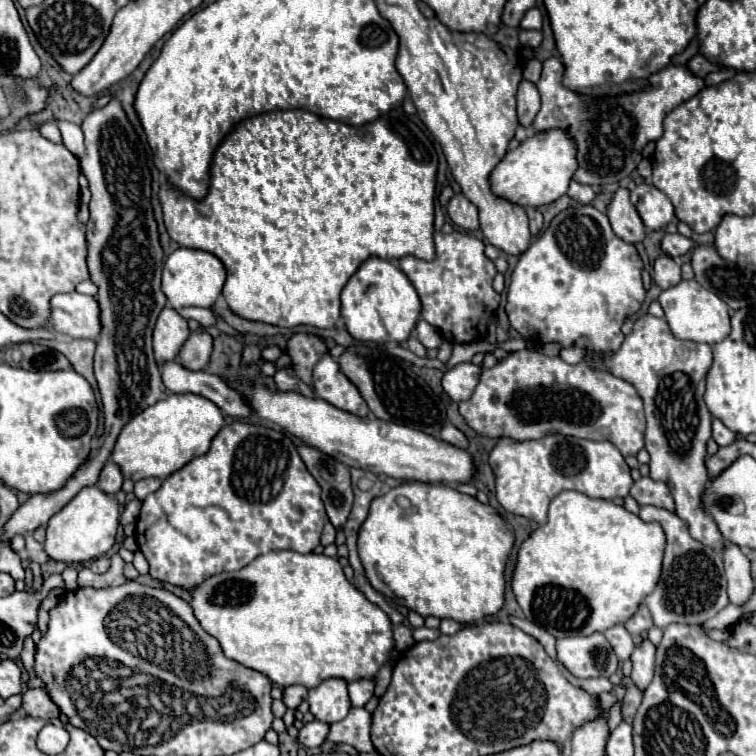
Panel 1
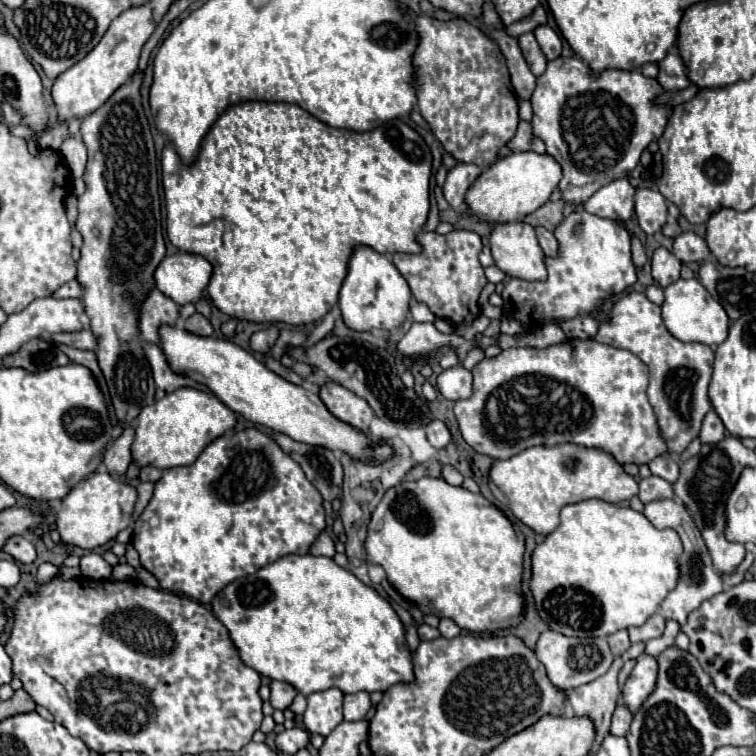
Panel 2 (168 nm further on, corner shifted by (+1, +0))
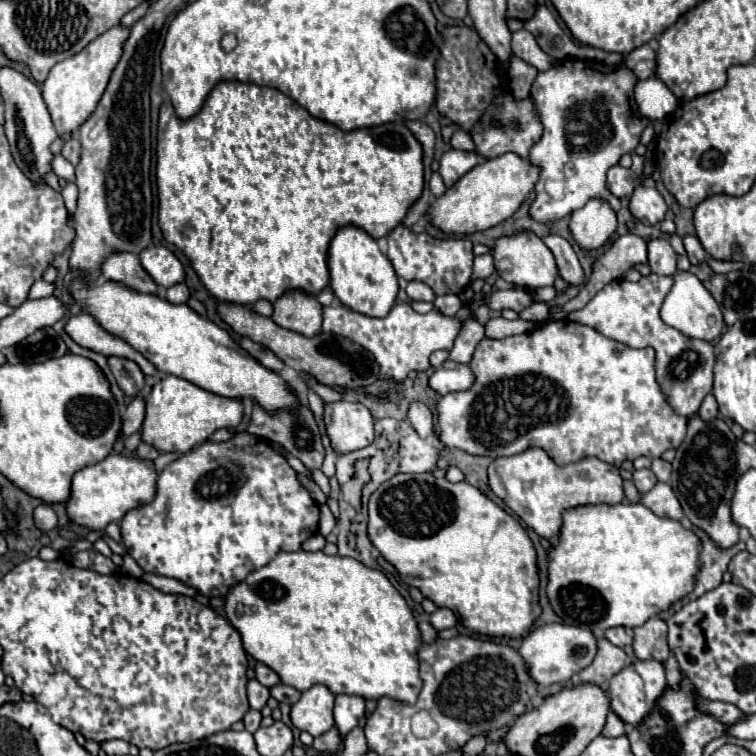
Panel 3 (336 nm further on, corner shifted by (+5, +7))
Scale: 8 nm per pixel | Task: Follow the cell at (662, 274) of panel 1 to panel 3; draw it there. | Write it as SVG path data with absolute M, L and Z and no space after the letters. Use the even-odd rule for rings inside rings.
M651 239L647 245L649 267L657 275L675 275L677 271L677 253L667 239Z

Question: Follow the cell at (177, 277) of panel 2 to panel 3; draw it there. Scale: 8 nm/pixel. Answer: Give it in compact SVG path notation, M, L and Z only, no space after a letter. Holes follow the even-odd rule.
M151 245L139 253L143 269L151 275L157 285L171 287L175 283L185 281L185 271L181 261L163 245Z

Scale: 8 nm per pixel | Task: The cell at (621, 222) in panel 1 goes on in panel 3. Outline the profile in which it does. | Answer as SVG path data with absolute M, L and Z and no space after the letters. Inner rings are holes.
M621 165L609 167L609 171L607 171L607 187L619 199L629 197L633 193L633 189L635 189L633 171L631 169L625 169Z

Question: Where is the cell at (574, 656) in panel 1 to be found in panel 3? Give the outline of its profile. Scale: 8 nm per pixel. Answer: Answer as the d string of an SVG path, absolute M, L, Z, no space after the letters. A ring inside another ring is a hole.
M549 623L533 629L523 639L519 647L519 655L523 657L527 673L535 683L539 685L565 683L593 661L593 657L597 655L597 639L591 631L585 629L563 625L563 623Z

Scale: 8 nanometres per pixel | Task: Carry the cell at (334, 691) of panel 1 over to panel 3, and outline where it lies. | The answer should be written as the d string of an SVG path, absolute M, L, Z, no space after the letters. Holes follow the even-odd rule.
M313 685L311 689L307 689L307 691L301 693L301 699L297 703L291 705L291 713L289 713L291 723L299 731L307 731L313 737L327 733L333 727L333 723L335 723L333 721L333 699L335 699L335 695L325 685Z

